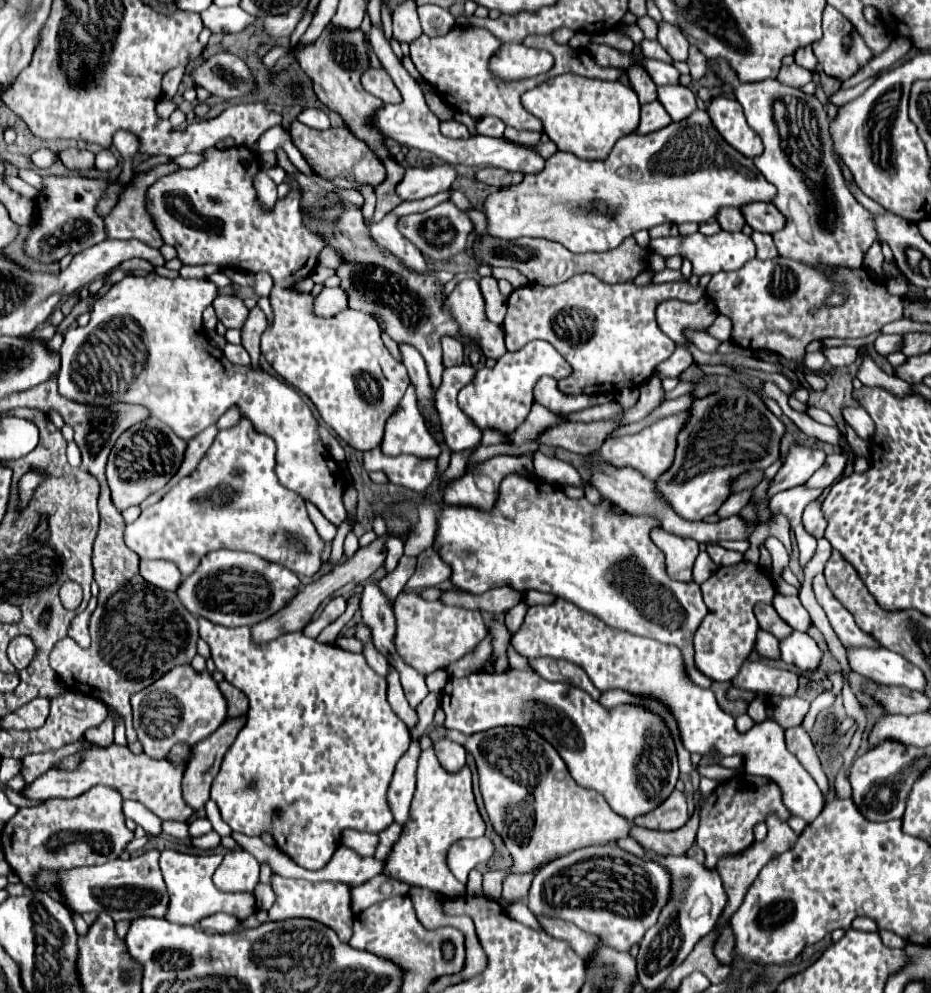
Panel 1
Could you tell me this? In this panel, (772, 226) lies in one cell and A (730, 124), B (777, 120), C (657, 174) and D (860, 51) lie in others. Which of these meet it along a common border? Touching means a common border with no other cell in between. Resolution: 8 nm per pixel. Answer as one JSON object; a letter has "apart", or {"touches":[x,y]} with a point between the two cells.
{"A":"apart","B":{"touches":[782,215]},"C":{"touches":[754,202]},"D":"apart"}

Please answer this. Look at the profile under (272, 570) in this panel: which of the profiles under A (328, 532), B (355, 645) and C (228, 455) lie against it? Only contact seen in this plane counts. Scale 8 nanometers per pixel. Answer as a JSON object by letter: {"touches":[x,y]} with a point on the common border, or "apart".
{"A":"apart","B":"apart","C":{"touches":[245,551]}}

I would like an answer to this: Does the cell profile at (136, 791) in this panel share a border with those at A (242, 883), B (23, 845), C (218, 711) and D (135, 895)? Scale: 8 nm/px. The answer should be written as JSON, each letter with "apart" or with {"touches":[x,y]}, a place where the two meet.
{"A":"apart","B":{"touches":[88,789]},"C":{"touches":[153,757]},"D":"apart"}

